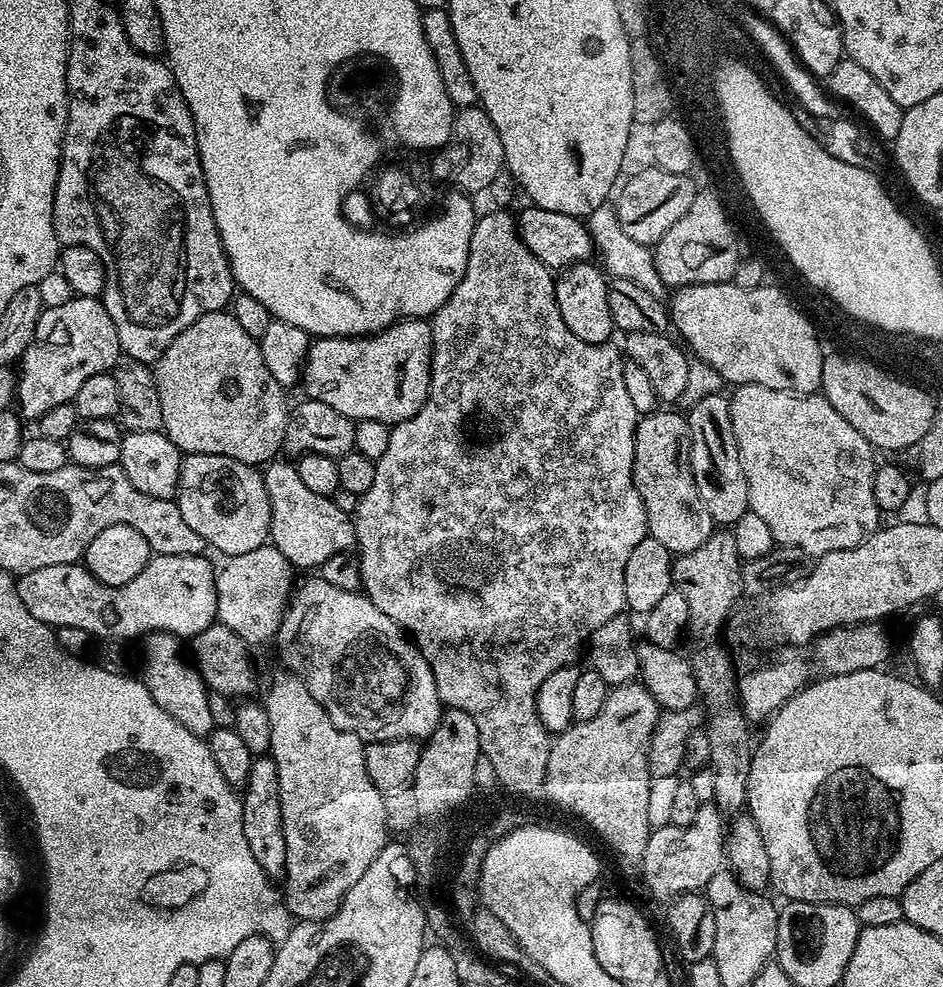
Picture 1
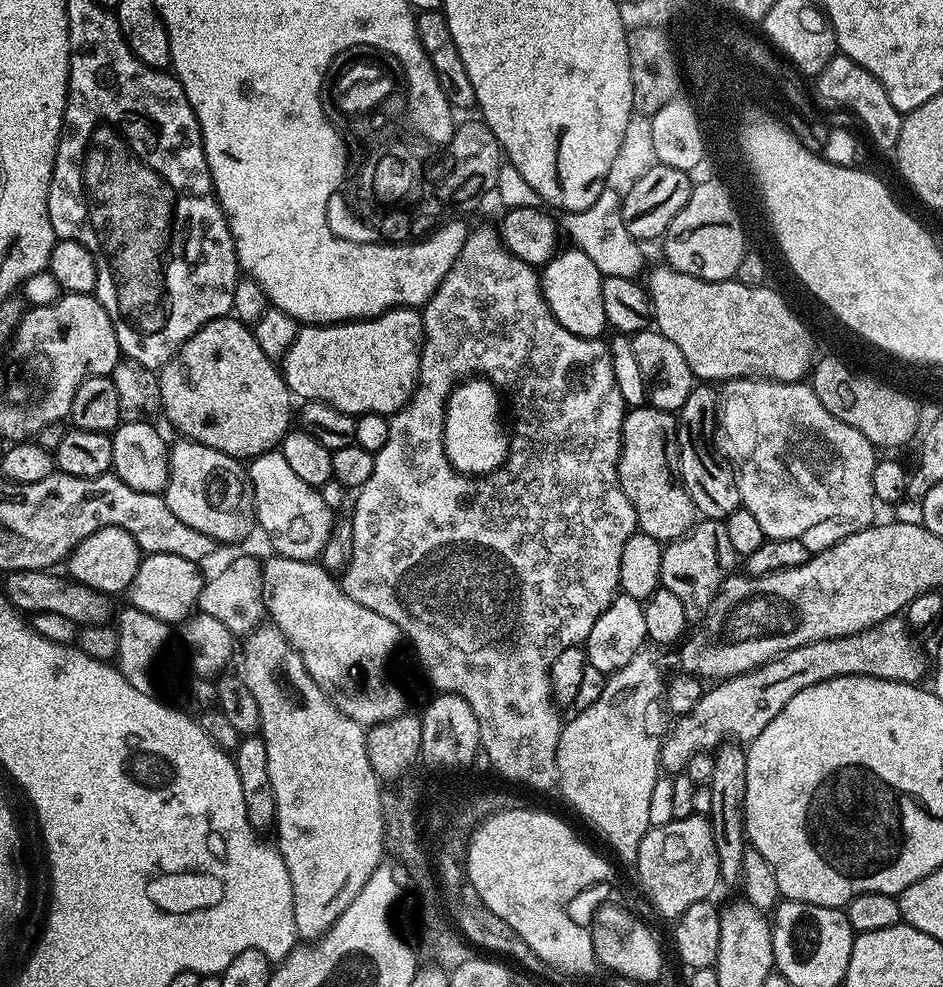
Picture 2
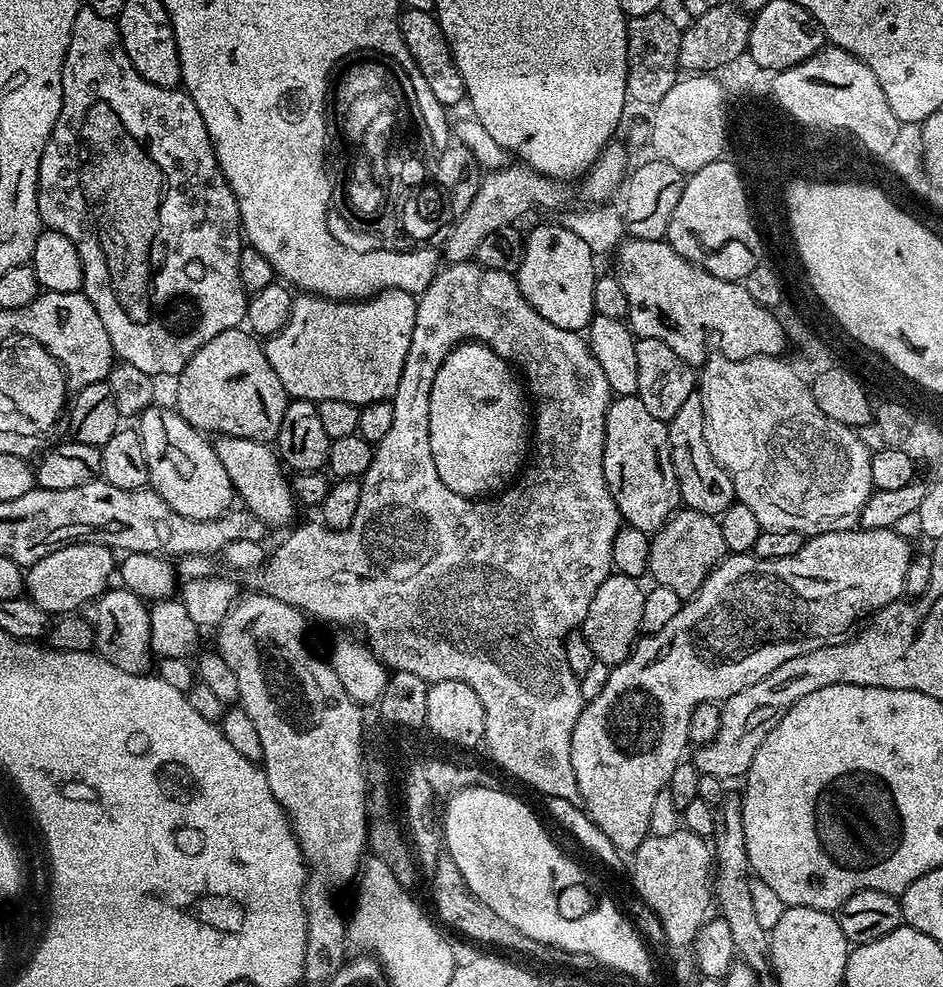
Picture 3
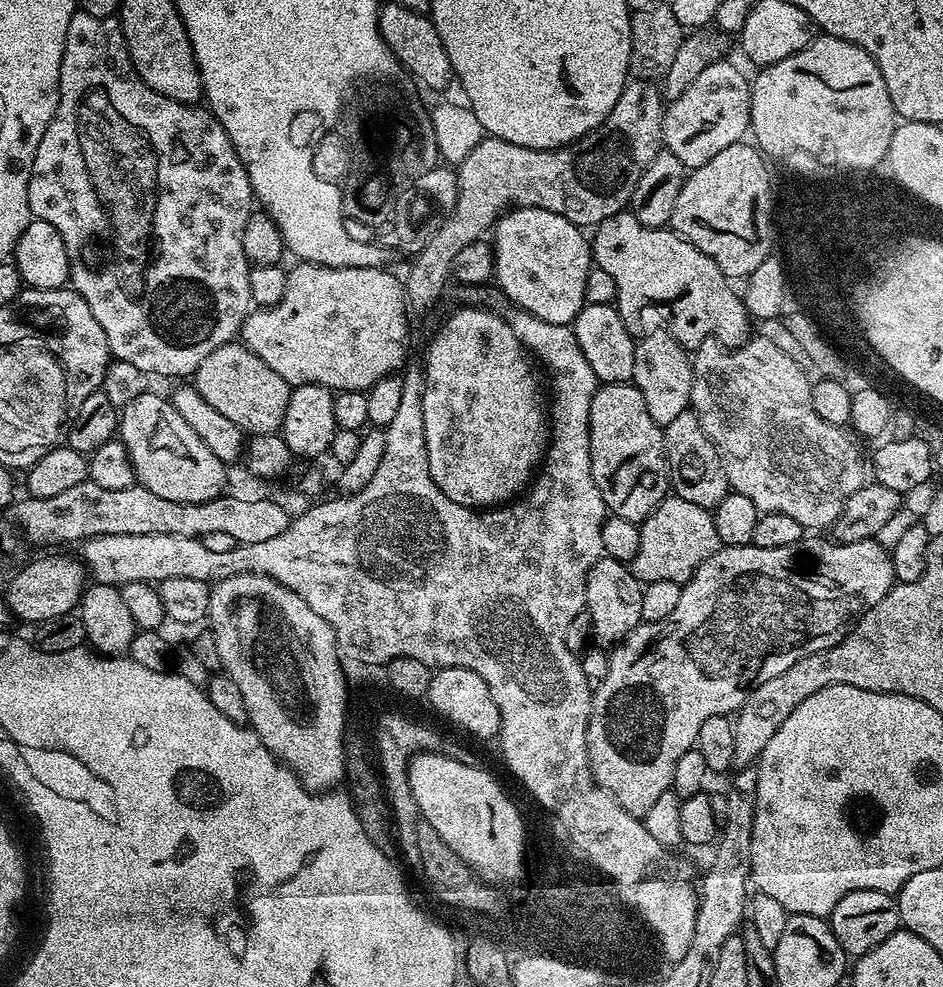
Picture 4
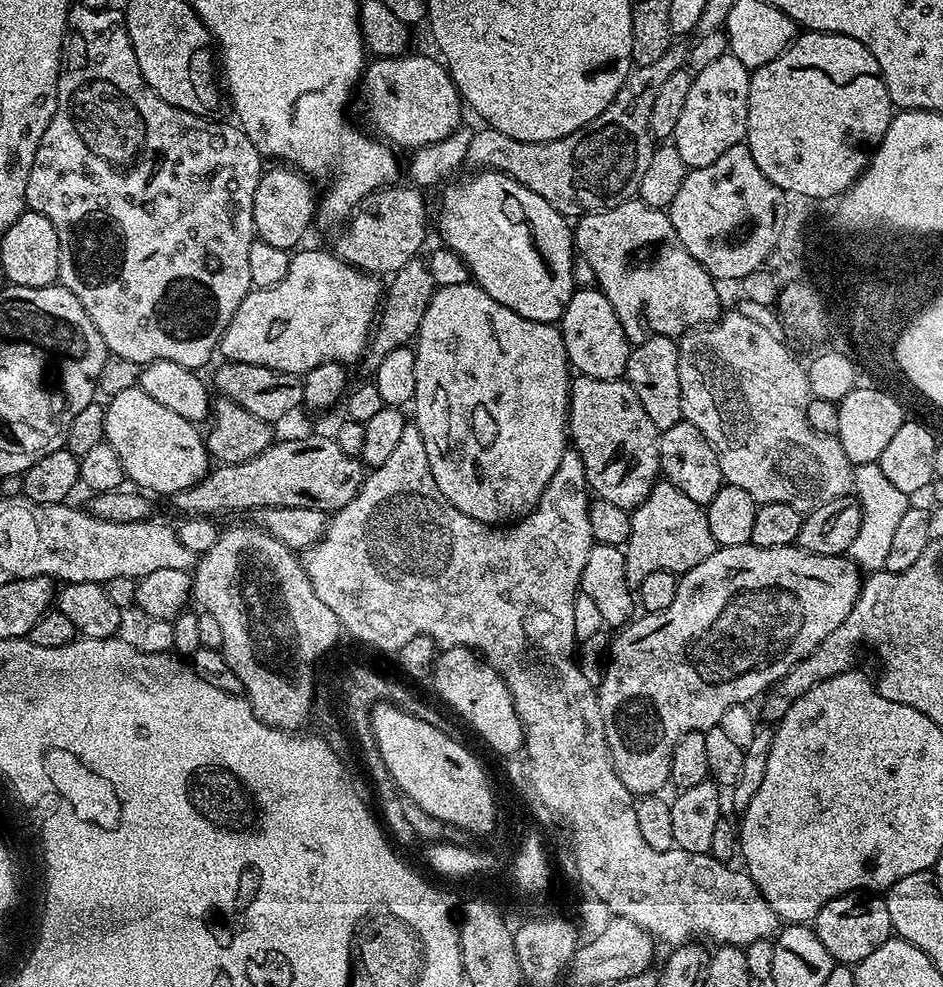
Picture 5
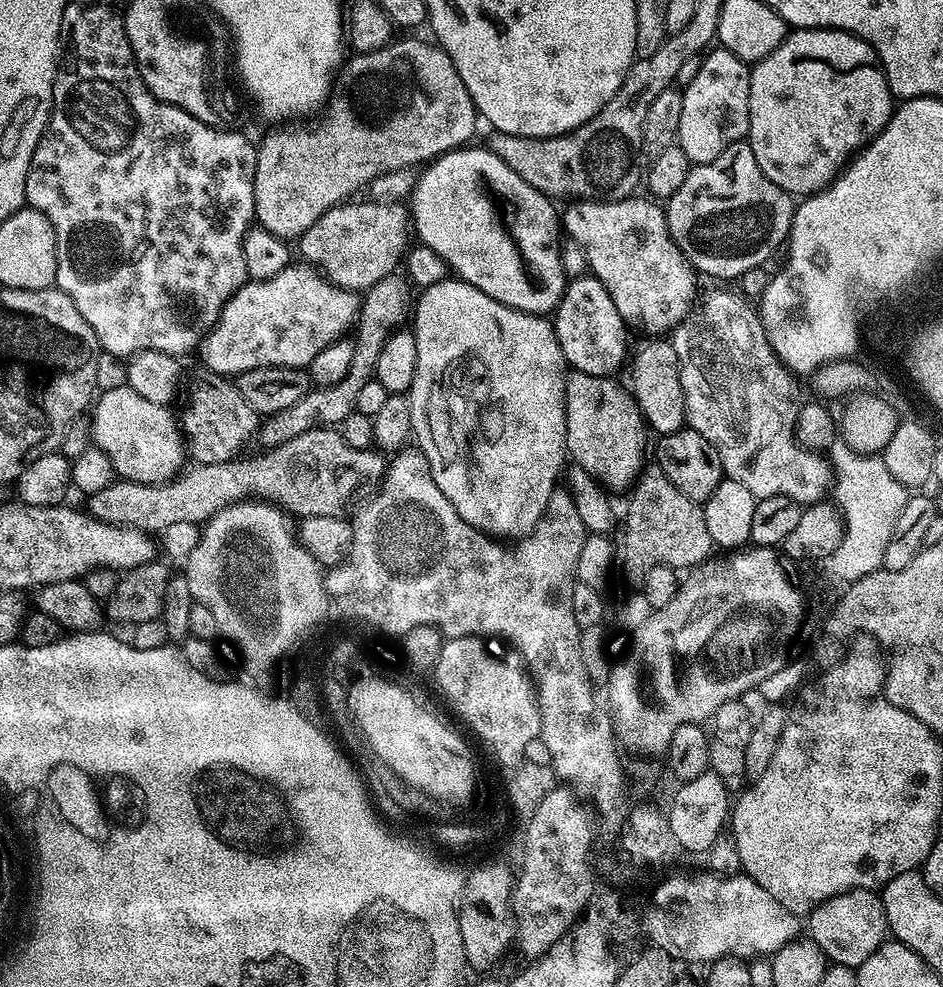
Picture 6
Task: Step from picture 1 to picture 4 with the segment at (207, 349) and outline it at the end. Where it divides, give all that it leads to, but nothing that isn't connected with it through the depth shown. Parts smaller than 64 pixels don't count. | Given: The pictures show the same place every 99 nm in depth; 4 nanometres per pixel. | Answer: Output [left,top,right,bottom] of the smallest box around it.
[194,342,292,437]

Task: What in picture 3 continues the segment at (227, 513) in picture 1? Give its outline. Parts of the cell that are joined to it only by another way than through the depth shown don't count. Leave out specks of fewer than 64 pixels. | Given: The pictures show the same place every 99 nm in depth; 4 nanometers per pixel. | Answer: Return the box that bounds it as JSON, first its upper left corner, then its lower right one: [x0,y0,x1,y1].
[138,406,233,520]

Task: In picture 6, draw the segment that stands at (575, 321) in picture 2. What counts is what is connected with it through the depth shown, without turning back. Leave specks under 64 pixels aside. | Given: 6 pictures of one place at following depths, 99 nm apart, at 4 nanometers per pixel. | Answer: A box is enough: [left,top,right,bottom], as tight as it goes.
[410,146,566,314]

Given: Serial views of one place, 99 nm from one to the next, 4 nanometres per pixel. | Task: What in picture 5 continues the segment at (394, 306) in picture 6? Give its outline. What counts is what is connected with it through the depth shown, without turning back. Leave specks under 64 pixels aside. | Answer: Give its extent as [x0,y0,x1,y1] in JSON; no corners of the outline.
[362,258,437,374]

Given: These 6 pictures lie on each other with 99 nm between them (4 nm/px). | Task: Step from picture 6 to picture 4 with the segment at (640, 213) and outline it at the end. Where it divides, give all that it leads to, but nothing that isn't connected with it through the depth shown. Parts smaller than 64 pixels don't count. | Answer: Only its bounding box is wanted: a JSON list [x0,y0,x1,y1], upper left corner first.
[592,210,754,350]

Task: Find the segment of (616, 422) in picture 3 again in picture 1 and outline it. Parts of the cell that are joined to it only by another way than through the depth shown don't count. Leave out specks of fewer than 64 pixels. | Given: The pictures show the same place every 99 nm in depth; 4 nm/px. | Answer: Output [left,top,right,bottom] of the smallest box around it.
[634,410,714,556]

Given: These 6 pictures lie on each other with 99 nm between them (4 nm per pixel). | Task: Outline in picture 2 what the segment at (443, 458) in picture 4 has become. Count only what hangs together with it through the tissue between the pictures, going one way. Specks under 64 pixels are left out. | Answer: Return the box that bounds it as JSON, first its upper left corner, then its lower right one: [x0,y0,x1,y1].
[444,378,510,478]

